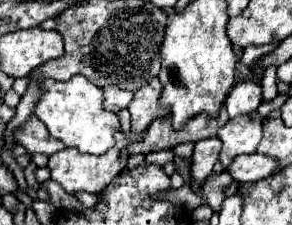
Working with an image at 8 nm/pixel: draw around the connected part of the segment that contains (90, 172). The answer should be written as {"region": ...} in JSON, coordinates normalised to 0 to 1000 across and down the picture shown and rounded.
{"region":[[[404,587],[397,596],[397,649],[384,667],[370,667],[349,693],[295,693],[274,684],[267,667],[247,658],[219,658],[212,676],[192,676],[164,702],[164,756],[171,756],[171,791],[185,809],[199,809],[226,853],[260,862],[260,853],[342,853],[356,844],[390,782],[404,782],[418,764],[418,747],[432,738],[432,711],[411,702],[411,667],[438,640],[438,613]]]}

